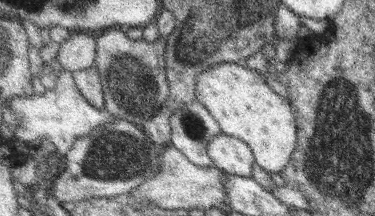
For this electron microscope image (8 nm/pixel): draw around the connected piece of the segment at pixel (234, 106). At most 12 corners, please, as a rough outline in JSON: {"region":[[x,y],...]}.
{"region":[[240,63],[198,73],[194,98],[266,173],[296,145],[292,109]]}

